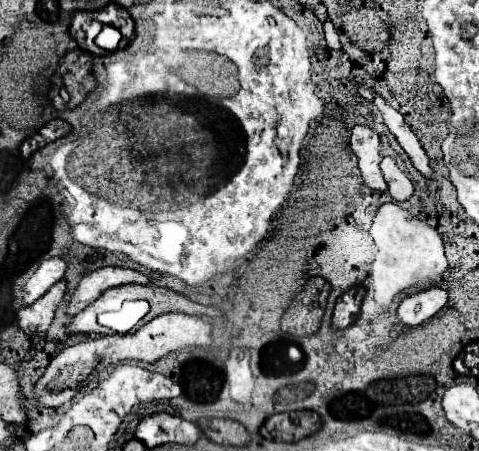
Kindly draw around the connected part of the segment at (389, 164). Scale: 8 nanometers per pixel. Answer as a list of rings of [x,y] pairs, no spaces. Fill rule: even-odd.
[[[384,157],[382,163],[380,163],[380,169],[382,169],[384,179],[388,183],[388,193],[394,197],[394,201],[410,199],[410,195],[414,191],[414,185],[406,177],[406,173],[396,165],[396,161],[392,157]]]

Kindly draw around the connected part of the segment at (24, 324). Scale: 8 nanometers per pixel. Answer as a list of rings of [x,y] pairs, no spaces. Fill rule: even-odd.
[[[66,281],[56,283],[48,293],[44,293],[36,303],[22,307],[18,311],[18,325],[26,335],[42,335],[54,317],[54,311],[58,307],[58,303],[62,301],[66,293]]]

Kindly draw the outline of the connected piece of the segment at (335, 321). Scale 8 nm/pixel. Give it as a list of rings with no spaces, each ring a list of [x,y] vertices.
[[[352,287],[348,291],[348,295],[344,293],[334,307],[334,315],[332,315],[332,327],[334,329],[346,329],[350,327],[358,313],[360,313],[360,305],[362,305],[362,297],[364,297],[366,289],[364,287]]]

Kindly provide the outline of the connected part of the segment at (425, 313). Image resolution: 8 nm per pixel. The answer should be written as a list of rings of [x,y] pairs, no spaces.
[[[432,287],[426,291],[420,291],[416,295],[406,297],[398,307],[398,319],[402,325],[416,327],[424,323],[426,319],[434,317],[448,301],[448,293],[440,287]]]

